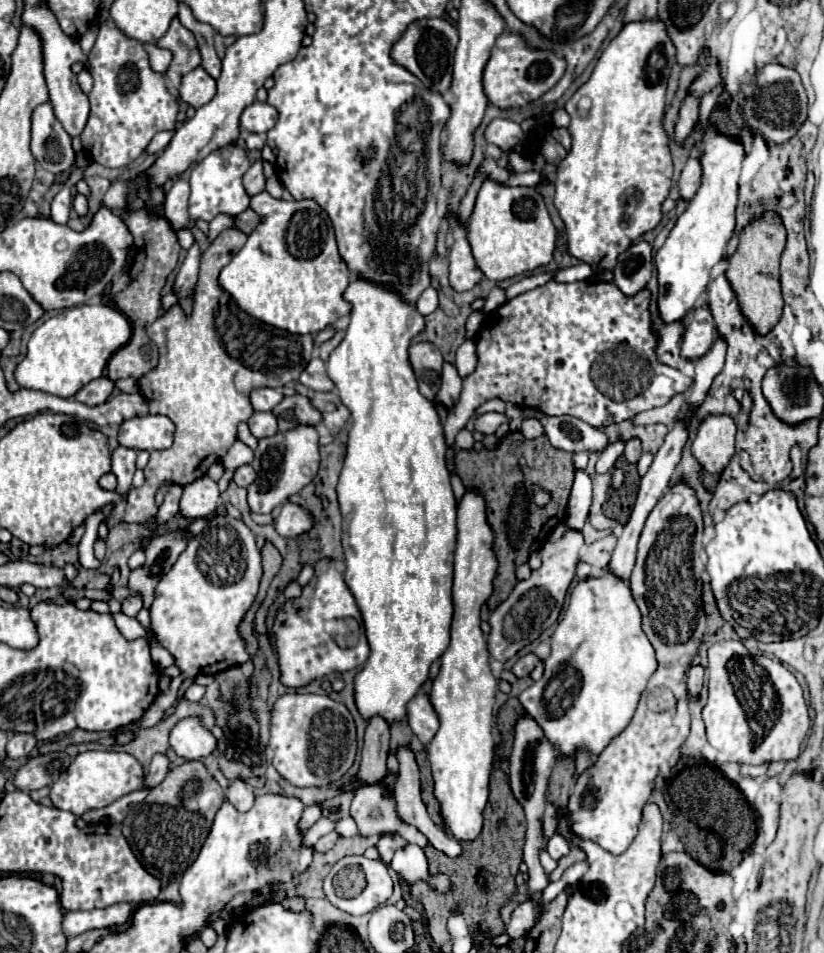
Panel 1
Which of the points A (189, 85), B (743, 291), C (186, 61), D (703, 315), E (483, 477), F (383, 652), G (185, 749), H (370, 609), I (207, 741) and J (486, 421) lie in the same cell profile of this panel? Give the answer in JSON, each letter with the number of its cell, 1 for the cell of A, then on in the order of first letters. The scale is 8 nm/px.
{"A":1,"B":2,"C":3,"D":4,"E":5,"F":6,"G":7,"H":6,"I":7,"J":8}

